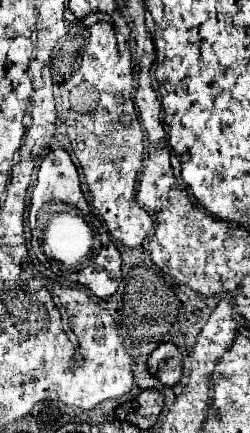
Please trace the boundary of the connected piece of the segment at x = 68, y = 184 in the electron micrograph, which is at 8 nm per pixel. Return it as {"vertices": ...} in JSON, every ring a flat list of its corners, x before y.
{"vertices":[[57,147,43,159,37,181,41,181,41,185,35,185,35,189,41,189,41,197,57,197,57,201,73,203,82,212,90,213,79,187,77,169,65,149]]}

